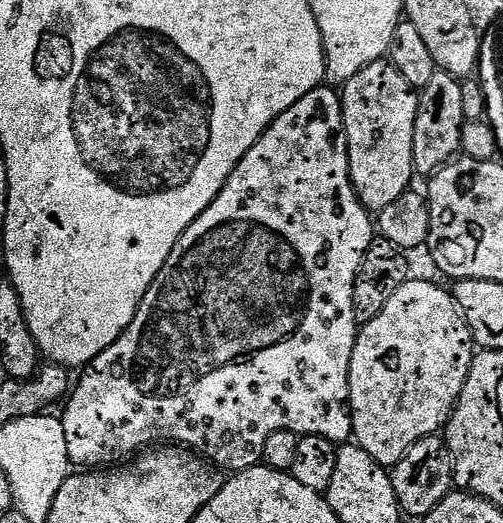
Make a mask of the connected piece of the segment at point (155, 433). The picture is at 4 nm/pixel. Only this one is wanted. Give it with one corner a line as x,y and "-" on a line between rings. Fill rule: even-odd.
320,85
315,91
300,97
300,101
296,101
296,105
288,108
283,115
276,117
273,125
258,138
256,145
244,153
240,165
232,169
224,189
220,189
212,205
208,205
208,209
204,209
204,213
188,225
180,241
176,241
164,269
160,269
148,293
144,293
136,309
136,317
132,317
128,329
79,374
82,376
76,379
61,408
63,411
60,411
71,464
78,469
106,469
121,464
129,456
126,455
129,451
137,452
162,439
156,442
169,441
183,445
216,467
237,473
262,463
264,441
268,441
272,433
291,431
300,437
319,435
333,443
345,444
354,433
350,416
350,362
360,330
352,305
352,293
362,259
375,238
376,227
371,212
359,201
350,180
339,92
333,86

